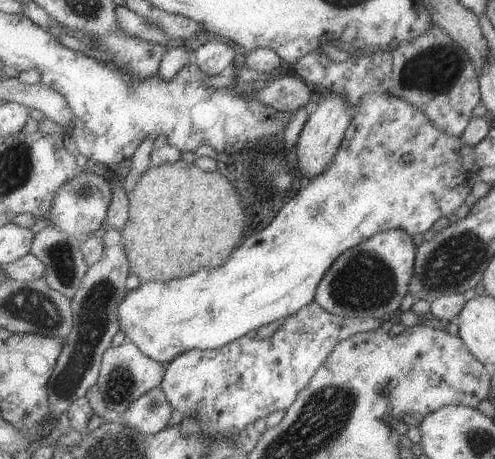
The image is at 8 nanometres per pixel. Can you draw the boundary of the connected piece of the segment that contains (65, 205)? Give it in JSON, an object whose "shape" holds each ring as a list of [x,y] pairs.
{"shape":[[[83,169],[75,180],[65,184],[57,194],[52,210],[52,221],[61,232],[67,232],[70,236],[84,240],[103,228],[103,224],[109,218],[114,198],[115,190],[110,176],[99,176]]]}

